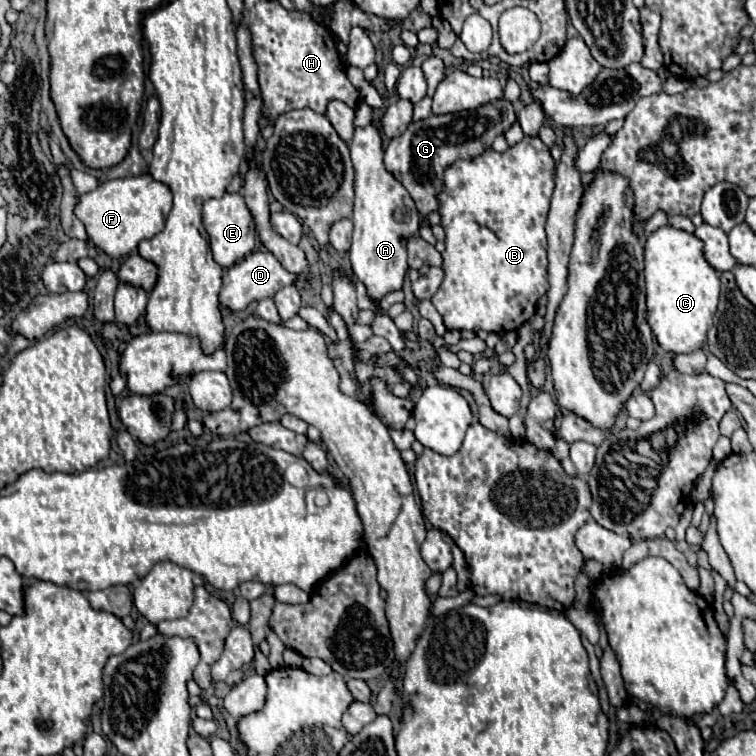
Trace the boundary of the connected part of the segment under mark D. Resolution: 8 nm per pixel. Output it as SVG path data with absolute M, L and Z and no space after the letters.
M255 251L249 257L245 257L241 263L227 269L227 273L223 275L223 287L221 287L221 295L219 295L221 305L231 307L233 311L243 311L251 301L273 297L281 287L291 285L295 281L297 281L297 275L283 269L283 265L279 263L279 259L273 253Z

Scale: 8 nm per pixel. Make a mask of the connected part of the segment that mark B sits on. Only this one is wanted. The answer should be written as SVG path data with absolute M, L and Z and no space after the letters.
M525 137L505 153L487 149L473 161L455 161L445 171L441 199L441 227L445 229L443 271L445 279L431 297L447 329L507 333L519 329L535 315L539 297L547 293L547 237L545 219L549 213L553 183L553 159L539 137Z

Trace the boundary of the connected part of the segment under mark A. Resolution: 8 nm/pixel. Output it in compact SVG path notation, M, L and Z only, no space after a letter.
M375 123L357 129L349 143L351 161L355 167L355 209L353 209L353 239L351 267L355 277L367 287L371 301L381 301L385 295L399 291L407 273L407 239L419 233L419 211L407 189L383 165L383 145Z

